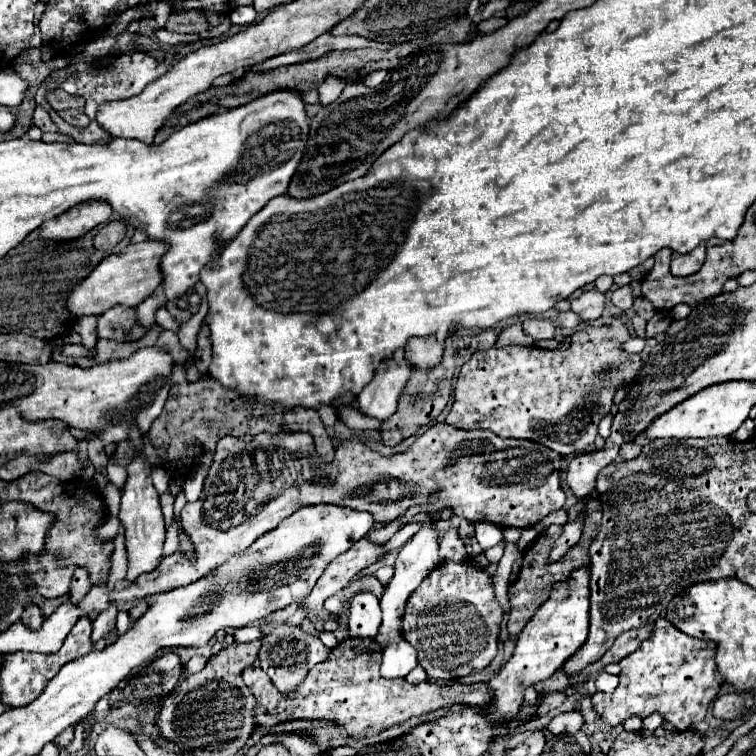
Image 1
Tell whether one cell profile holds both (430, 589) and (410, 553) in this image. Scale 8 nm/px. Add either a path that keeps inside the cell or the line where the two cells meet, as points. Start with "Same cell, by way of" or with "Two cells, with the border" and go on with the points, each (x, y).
Two cells, with the border (401, 636), (402, 617), (410, 595), (430, 575), (431, 570), (434, 570), (441, 562)

